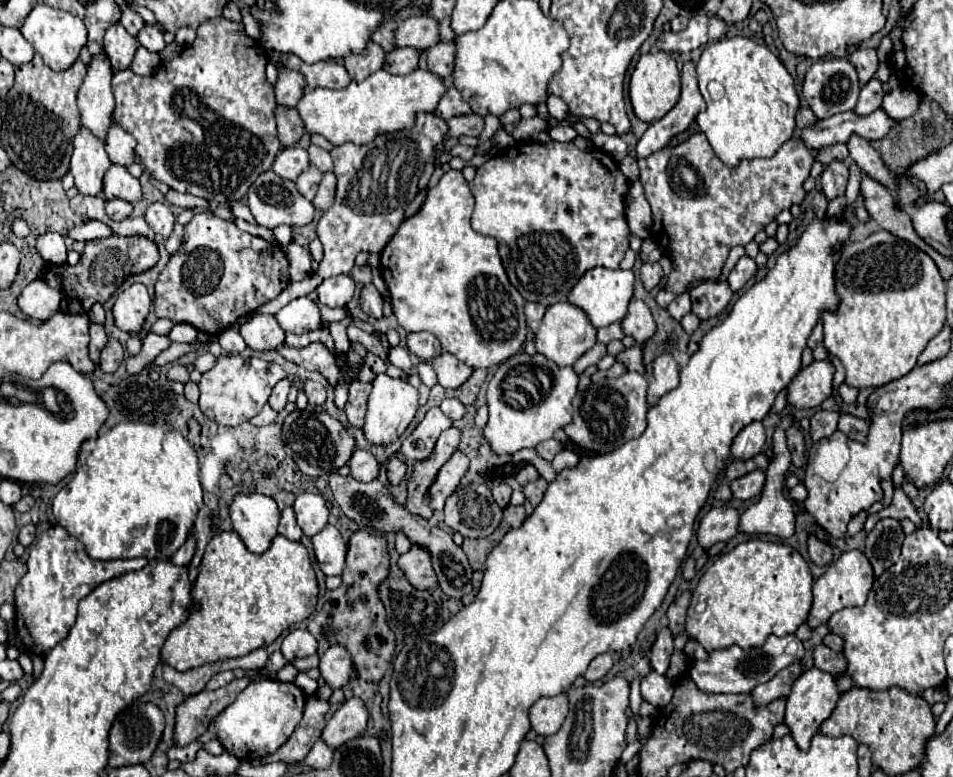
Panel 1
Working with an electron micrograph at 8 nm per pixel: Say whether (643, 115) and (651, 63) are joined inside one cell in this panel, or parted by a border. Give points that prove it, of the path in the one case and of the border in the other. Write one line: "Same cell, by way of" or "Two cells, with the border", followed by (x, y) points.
Same cell, by way of (655, 102)

